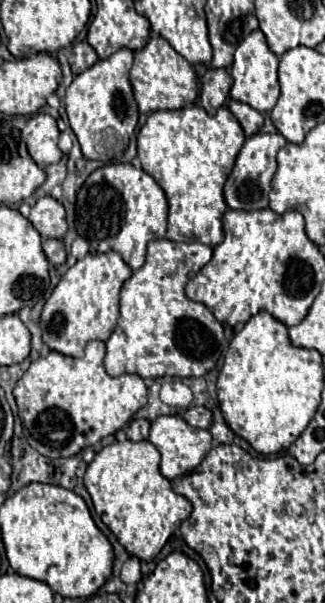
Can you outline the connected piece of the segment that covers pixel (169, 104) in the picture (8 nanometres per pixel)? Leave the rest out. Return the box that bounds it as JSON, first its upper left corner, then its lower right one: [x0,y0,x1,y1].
[130,36,198,114]

